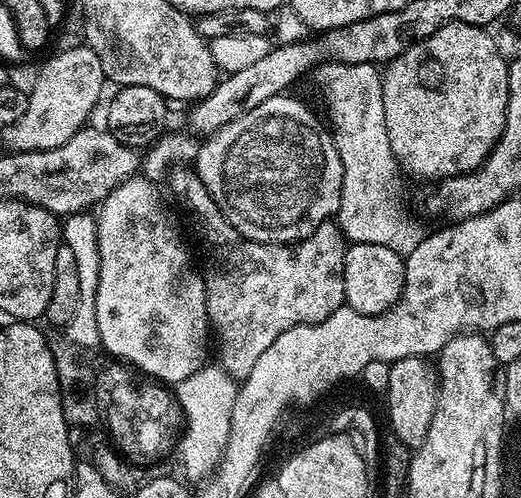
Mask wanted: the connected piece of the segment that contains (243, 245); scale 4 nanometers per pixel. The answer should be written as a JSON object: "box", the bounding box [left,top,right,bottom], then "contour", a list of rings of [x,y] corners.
{"box":[167,170,346,381],"contour":[[[173,170],[167,176],[167,183],[173,197],[188,210],[205,253],[216,262],[202,267],[204,288],[208,294],[208,321],[214,332],[215,346],[216,343],[220,346],[219,366],[223,367],[233,379],[243,381],[250,373],[250,369],[254,369],[258,357],[262,357],[262,353],[266,353],[266,349],[270,349],[270,345],[274,345],[274,341],[278,341],[278,337],[282,337],[286,329],[294,329],[303,323],[317,323],[345,306],[346,240],[335,222],[326,221],[321,227],[316,228],[316,232],[310,237],[301,239],[299,243],[259,243],[242,237],[233,229],[230,221],[226,221],[226,217],[220,212],[220,206],[216,204],[206,185],[202,185],[195,170]]]}

